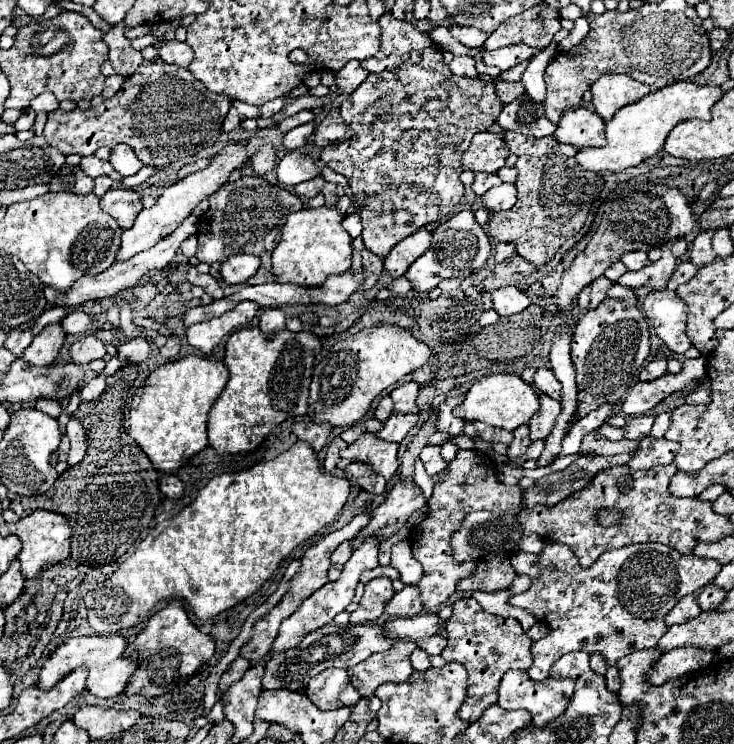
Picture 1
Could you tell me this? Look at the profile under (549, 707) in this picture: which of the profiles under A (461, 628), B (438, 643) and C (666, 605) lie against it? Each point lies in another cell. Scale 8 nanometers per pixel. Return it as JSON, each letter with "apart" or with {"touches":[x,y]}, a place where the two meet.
{"A":{"touches":[504,675]},"B":"apart","C":{"touches":[536,681]}}

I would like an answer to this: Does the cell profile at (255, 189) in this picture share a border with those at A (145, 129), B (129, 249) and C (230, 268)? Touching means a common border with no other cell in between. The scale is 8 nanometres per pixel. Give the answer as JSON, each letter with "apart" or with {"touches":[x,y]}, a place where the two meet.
{"A":"apart","B":{"touches":[218,189]},"C":{"touches":[250,277]}}

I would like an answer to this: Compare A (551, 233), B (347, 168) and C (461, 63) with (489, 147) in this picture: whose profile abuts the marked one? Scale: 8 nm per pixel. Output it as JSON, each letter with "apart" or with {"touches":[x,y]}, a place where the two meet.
{"A":{"touches":[506,143]},"B":{"touches":[467,147]},"C":"apart"}

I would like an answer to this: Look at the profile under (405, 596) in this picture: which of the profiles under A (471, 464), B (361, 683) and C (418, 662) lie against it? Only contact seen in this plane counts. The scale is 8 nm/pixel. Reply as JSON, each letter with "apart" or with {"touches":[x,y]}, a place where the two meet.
{"A":{"touches":[419,596]},"B":"apart","C":"apart"}

